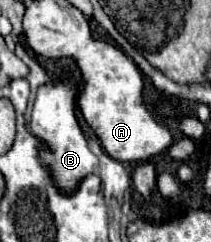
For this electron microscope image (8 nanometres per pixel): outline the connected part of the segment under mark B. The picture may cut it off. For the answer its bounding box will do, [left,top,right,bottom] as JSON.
[31,79,99,195]

